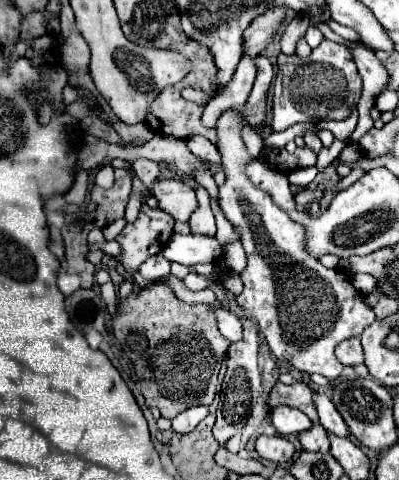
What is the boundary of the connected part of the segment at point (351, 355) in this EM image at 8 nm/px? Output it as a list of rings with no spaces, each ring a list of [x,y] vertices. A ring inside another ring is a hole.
[[[357,337],[345,339],[335,347],[335,357],[343,363],[343,365],[359,365],[363,363],[363,349]]]

